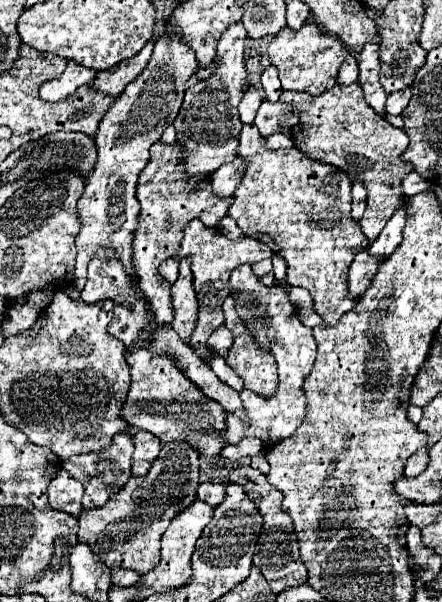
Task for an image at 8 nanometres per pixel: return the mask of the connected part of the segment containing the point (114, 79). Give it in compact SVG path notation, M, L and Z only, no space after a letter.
M147 42L145 48L139 54L135 54L133 58L117 64L117 66L111 66L107 72L105 70L97 72L97 76L93 80L93 88L101 90L103 94L109 94L109 96L119 96L125 90L125 86L141 74L141 70L149 62L151 50L153 50L153 42Z

